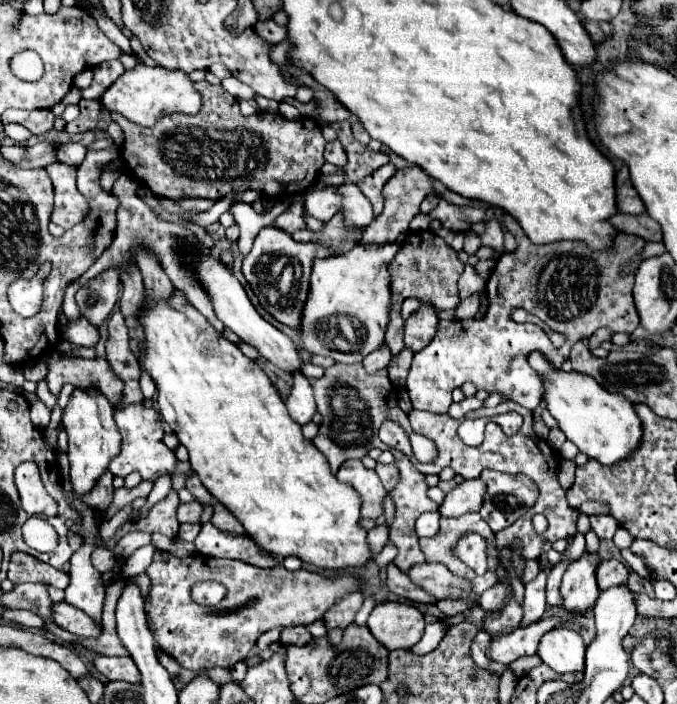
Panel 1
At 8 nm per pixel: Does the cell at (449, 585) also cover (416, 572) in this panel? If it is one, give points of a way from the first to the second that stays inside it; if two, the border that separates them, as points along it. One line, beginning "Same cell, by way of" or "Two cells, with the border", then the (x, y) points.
Same cell, by way of (443, 577)

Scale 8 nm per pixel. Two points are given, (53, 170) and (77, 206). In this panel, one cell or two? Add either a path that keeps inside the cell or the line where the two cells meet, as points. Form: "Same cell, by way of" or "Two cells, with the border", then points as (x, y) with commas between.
Same cell, by way of (72, 192)

